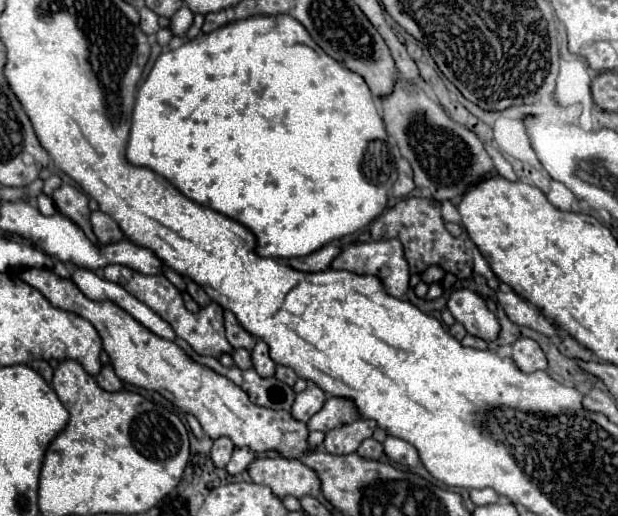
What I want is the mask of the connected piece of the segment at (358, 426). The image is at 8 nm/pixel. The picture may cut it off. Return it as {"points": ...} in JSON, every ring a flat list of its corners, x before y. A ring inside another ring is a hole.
{"points":[[357,418,353,424,347,424,347,426,329,430,329,432,325,434,323,448,325,448,329,454,335,454,335,456,353,454,365,438,371,438,371,436,373,436,375,428,377,428,377,422,375,422,375,420]]}

